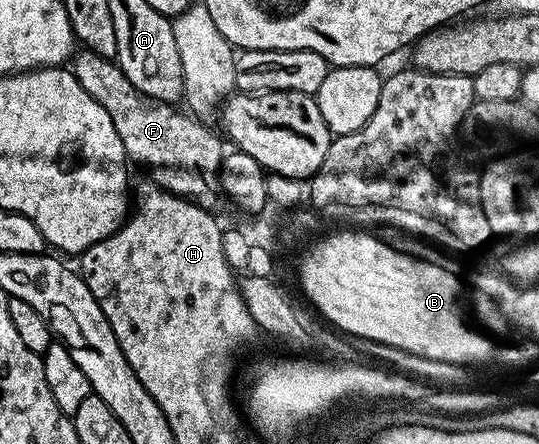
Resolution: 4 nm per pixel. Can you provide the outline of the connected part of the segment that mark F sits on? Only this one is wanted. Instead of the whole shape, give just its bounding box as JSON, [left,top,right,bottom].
[73,47,225,211]

